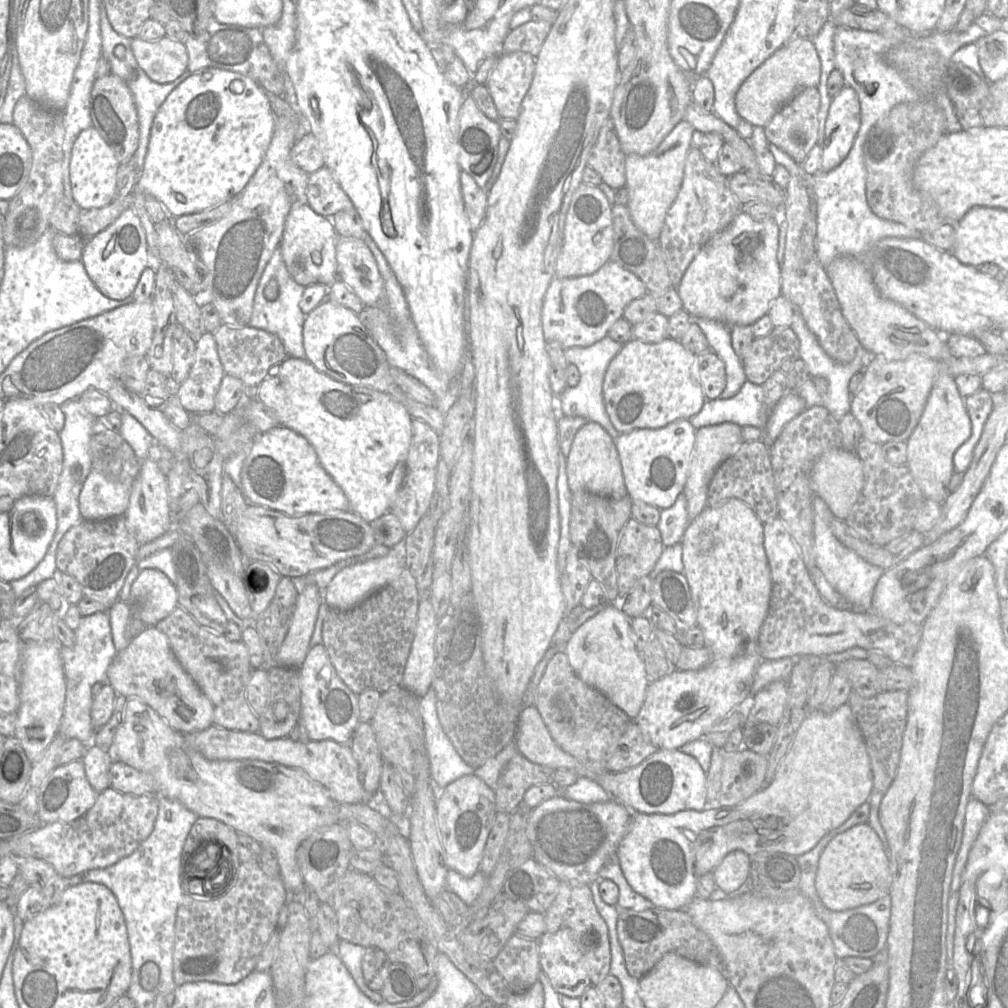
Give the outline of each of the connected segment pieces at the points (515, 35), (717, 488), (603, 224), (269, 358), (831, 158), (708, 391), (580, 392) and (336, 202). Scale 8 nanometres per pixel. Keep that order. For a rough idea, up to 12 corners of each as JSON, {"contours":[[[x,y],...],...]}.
{"contours":[[[530,20],[510,30],[501,54],[535,58],[552,27]],[[742,442],[716,469],[707,506],[778,517],[769,447]],[[581,183],[555,275],[595,273],[613,249],[612,205]],[[221,324],[213,336],[244,401],[287,356],[276,335]],[[850,86],[832,98],[820,172],[847,157],[861,124]],[[707,350],[696,355],[700,385],[707,400],[726,387],[725,364]],[[605,336],[566,348],[580,381],[560,394],[564,415],[601,424],[614,439],[603,384],[624,344]],[[326,166],[308,175],[306,202],[328,219],[354,210]]]}

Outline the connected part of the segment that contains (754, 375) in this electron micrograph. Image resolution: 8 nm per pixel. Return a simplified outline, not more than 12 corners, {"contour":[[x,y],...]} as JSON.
{"contour":[[791,327],[754,338],[742,359],[746,378],[762,386],[787,358],[798,358]]}

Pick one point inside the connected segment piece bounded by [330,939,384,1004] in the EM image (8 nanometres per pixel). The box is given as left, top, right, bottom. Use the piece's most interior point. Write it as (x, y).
(351, 955)

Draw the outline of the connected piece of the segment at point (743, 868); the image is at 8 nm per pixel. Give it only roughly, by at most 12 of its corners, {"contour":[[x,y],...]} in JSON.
{"contour":[[733,850],[712,871],[724,897],[749,881],[749,855]]}

